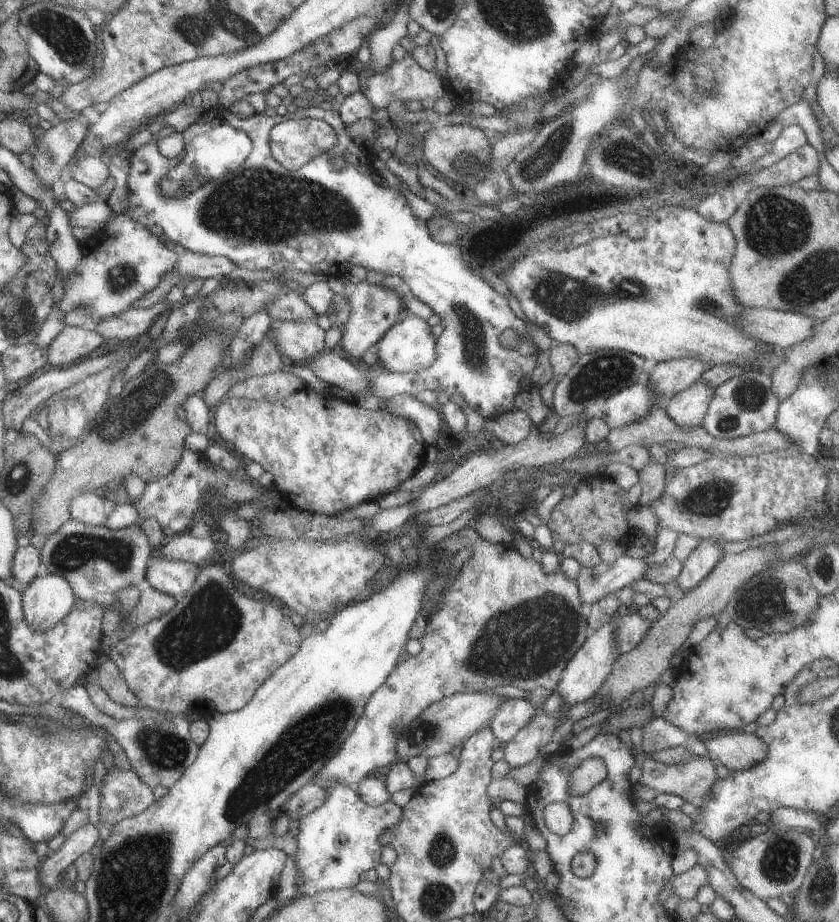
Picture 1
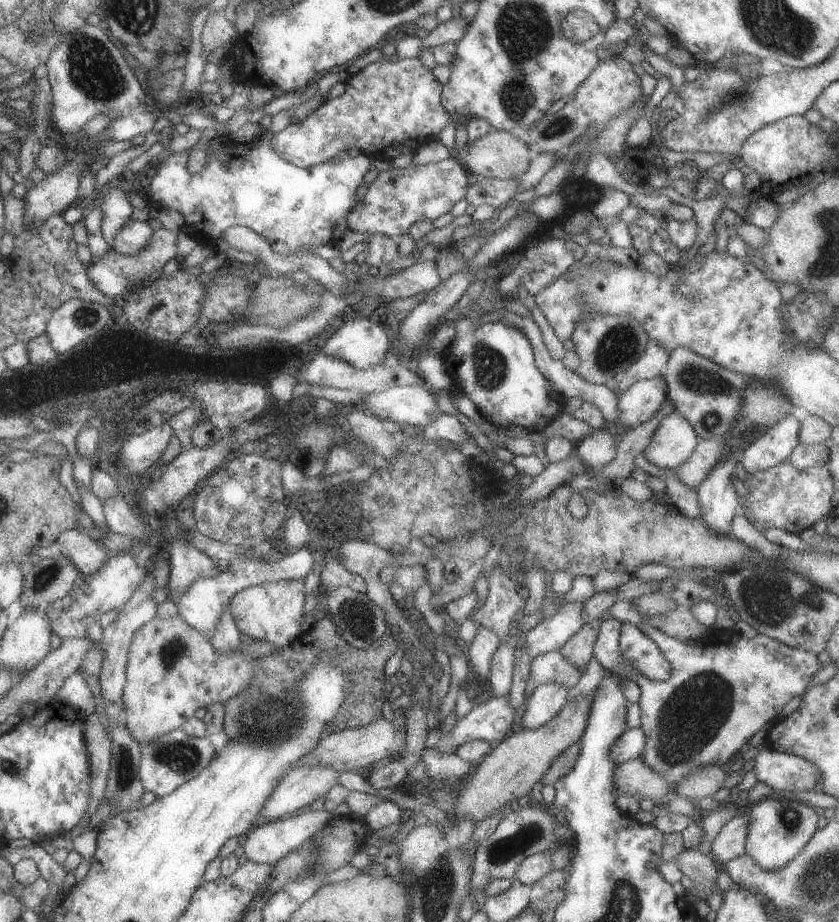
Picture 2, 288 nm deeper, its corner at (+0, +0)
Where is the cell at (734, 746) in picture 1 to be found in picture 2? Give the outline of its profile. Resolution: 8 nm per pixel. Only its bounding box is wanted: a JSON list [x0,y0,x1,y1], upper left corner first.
[753,746,817,790]

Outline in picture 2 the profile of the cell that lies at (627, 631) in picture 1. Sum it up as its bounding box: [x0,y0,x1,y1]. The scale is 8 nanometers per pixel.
[527,650,583,694]

